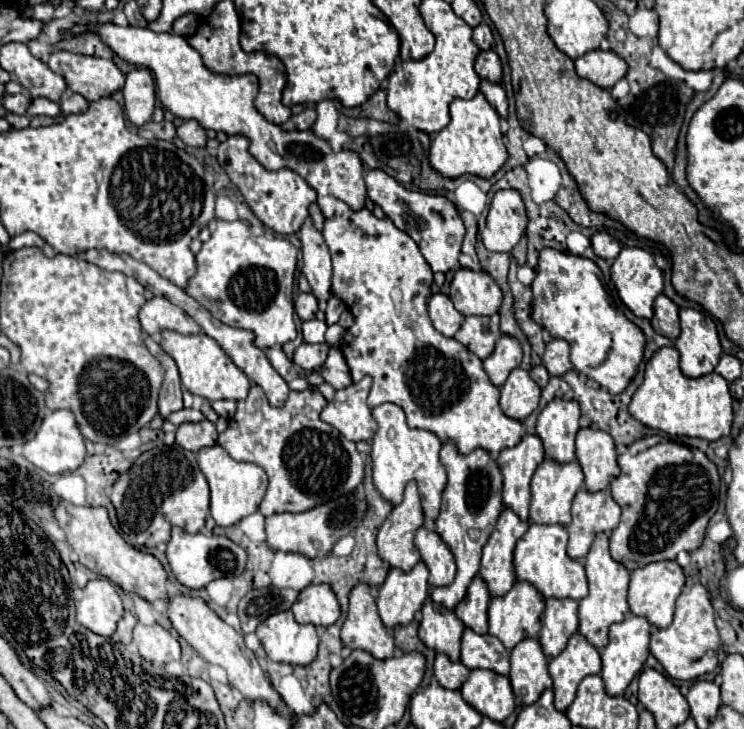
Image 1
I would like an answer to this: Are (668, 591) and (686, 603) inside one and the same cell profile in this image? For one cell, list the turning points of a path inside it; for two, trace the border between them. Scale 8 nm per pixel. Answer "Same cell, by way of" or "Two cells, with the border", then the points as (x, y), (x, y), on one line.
Two cells, with the border (653, 628), (663, 629), (671, 625), (671, 622), (674, 618), (677, 598), (685, 589), (685, 586), (687, 586)

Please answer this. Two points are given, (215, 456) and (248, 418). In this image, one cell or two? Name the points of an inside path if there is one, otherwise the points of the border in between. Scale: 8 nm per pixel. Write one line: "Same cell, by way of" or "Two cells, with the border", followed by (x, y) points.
Two cells, with the border (217, 444), (224, 448), (225, 452), (233, 460), (257, 464), (267, 473), (268, 488), (259, 511)

